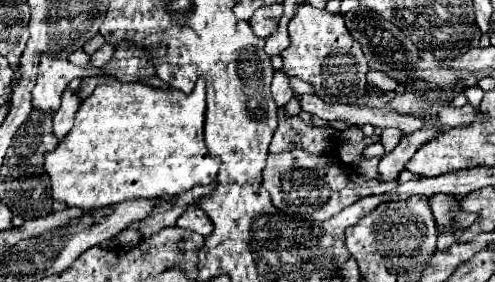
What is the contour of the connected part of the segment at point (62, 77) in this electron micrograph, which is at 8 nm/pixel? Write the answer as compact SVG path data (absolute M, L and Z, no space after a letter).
M42 55L38 81L32 89L32 107L46 115L54 115L60 109L62 93L72 79L97 76L101 73L102 68L76 67L68 59Z

